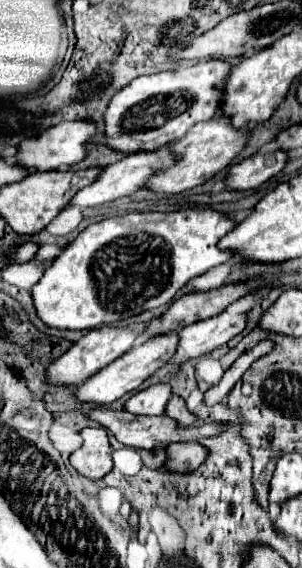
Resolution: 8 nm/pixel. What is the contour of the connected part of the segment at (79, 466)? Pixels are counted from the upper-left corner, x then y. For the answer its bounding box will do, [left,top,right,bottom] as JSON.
[70,428,112,480]

